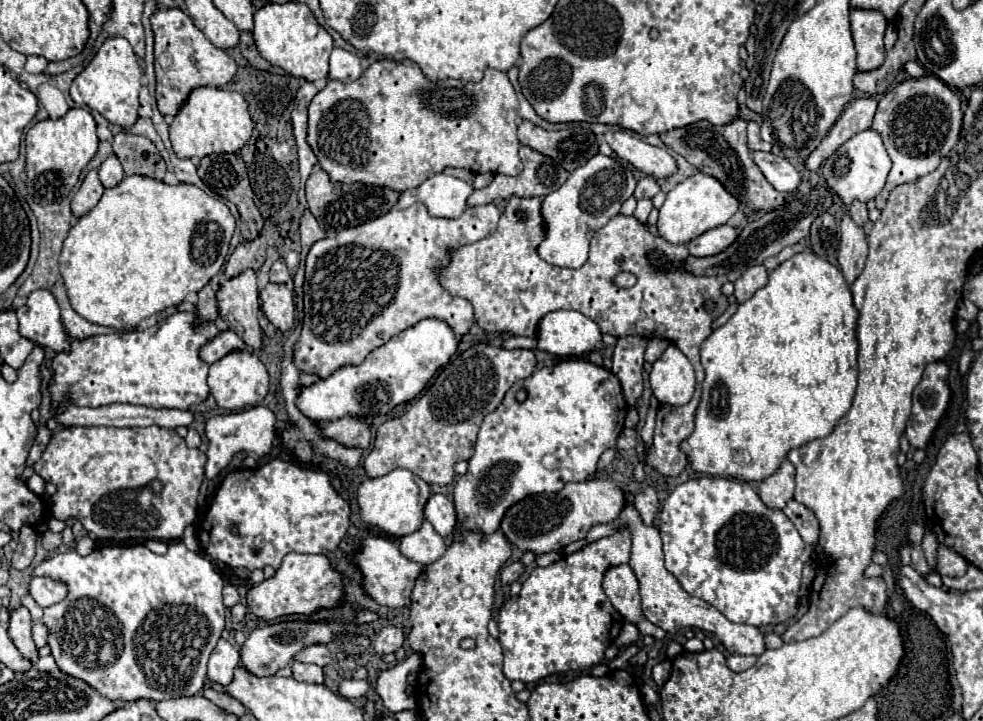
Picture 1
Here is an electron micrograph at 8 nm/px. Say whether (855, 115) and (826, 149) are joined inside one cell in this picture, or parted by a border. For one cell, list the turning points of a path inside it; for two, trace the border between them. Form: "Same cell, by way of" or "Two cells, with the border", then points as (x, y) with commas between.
Same cell, by way of (834, 134)

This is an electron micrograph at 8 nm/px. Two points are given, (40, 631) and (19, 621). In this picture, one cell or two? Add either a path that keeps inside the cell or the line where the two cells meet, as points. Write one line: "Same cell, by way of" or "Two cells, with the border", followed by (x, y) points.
Two cells, with the border (33, 623), (31, 629), (31, 639), (34, 641), (35, 647), (38, 649)

